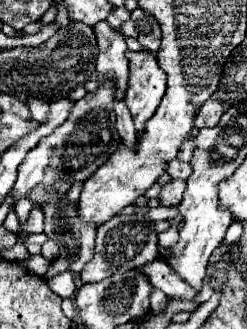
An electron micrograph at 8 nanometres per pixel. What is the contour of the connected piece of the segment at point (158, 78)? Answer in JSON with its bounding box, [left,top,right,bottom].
[125,50,165,132]

